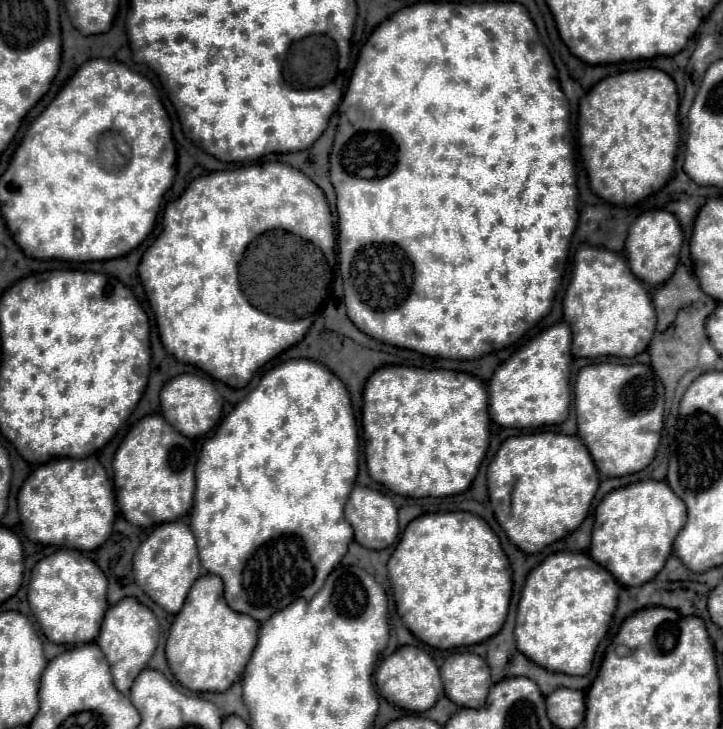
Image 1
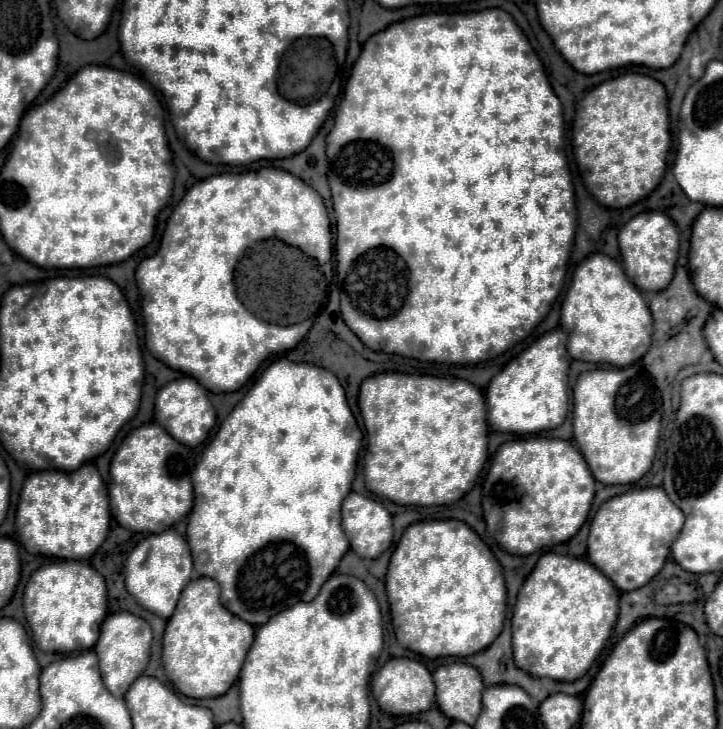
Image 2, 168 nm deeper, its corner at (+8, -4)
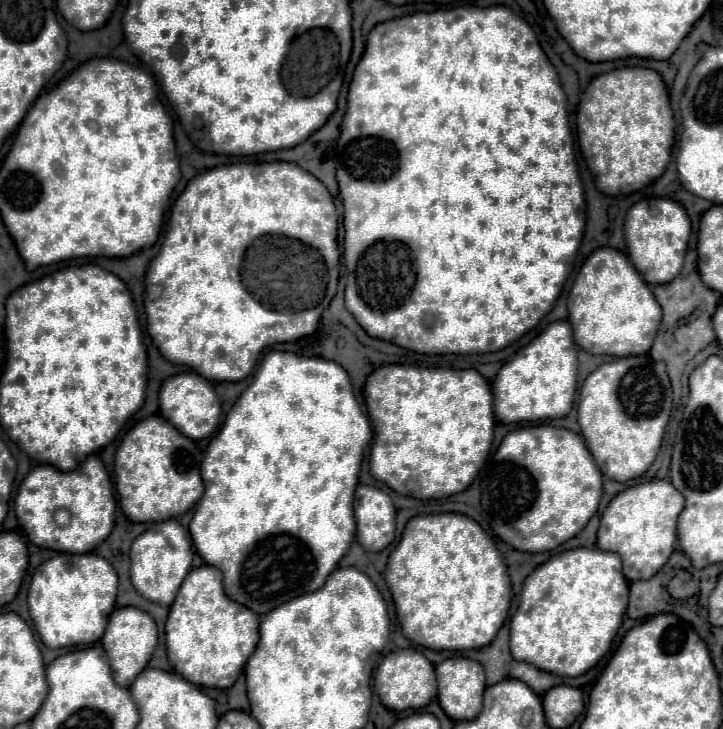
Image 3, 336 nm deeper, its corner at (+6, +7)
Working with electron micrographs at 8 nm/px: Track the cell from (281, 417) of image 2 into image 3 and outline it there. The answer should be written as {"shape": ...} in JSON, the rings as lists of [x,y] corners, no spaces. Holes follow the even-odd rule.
{"shape":[[[285,351],[265,355],[255,383],[227,413],[223,427],[207,447],[201,463],[205,493],[189,525],[197,553],[221,569],[229,599],[263,615],[325,583],[355,537],[353,493],[363,449],[371,437],[371,423],[359,409],[341,365]]]}

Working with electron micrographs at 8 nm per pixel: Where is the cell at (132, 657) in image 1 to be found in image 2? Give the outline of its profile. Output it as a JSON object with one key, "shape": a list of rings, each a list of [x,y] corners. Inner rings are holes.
{"shape":[[[115,612],[115,614],[109,614],[107,620],[103,620],[101,636],[99,636],[93,650],[99,656],[103,684],[113,696],[123,698],[127,688],[131,686],[131,682],[143,674],[143,670],[149,662],[151,640],[153,640],[151,626],[143,618],[139,618],[131,612]]]}

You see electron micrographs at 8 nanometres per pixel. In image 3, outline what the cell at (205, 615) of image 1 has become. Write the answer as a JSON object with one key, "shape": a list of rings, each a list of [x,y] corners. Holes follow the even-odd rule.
{"shape":[[[203,565],[185,577],[165,625],[167,657],[187,681],[227,689],[243,671],[259,641],[259,615],[231,601],[223,591],[223,573]]]}

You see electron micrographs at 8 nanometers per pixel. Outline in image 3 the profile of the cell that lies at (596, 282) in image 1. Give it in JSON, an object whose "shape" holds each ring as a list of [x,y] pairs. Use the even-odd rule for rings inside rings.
{"shape":[[[601,247],[579,269],[567,299],[575,343],[593,355],[629,357],[647,353],[661,325],[661,307],[625,253]]]}

